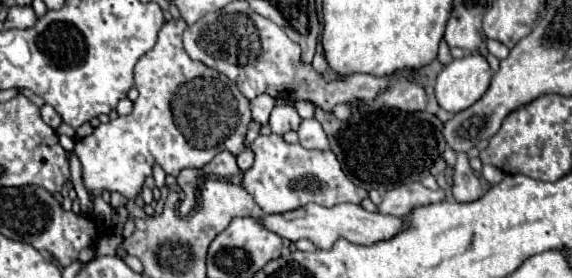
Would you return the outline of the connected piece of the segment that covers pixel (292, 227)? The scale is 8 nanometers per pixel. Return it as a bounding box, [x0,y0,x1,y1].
[259,204,405,248]

